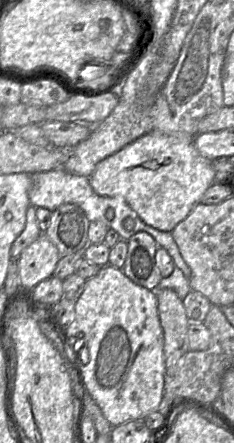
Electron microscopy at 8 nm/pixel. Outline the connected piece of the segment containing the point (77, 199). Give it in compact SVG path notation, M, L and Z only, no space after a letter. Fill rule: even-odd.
M57 168L48 172L40 172L31 175L32 186L29 191L29 200L32 206L43 207L51 212L63 204L76 204L85 213L90 222L101 221L108 228L112 228L120 234L121 239L128 241L135 233L145 231L150 234L160 247L165 248L171 255L175 265L184 271L190 269L183 259L179 248L171 232L158 230L146 224L136 211L134 211L126 200L122 197L100 196L94 192L90 185L89 177L78 176L69 173L64 168ZM130 217L134 220L134 228L127 230L123 226L123 221Z

